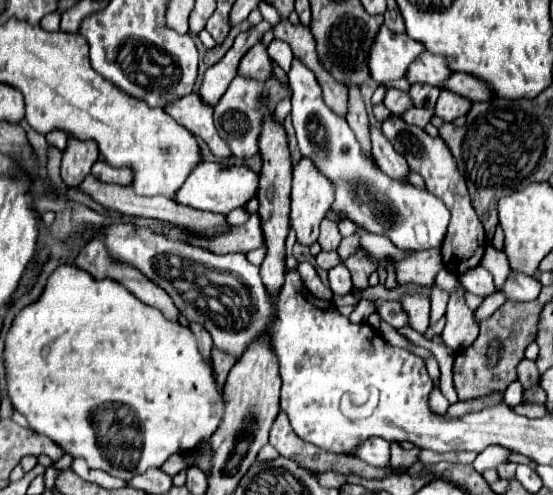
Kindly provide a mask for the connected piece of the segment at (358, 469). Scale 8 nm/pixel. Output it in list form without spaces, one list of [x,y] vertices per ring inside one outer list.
[[[281,411],[273,423],[273,429],[269,433],[269,445],[273,445],[281,457],[297,461],[301,467],[313,471],[313,473],[323,473],[323,471],[337,471],[337,473],[355,473],[367,479],[381,479],[388,475],[393,475],[393,469],[371,467],[365,461],[351,457],[351,455],[333,455],[325,453],[305,441],[301,441],[291,425],[285,413]]]

